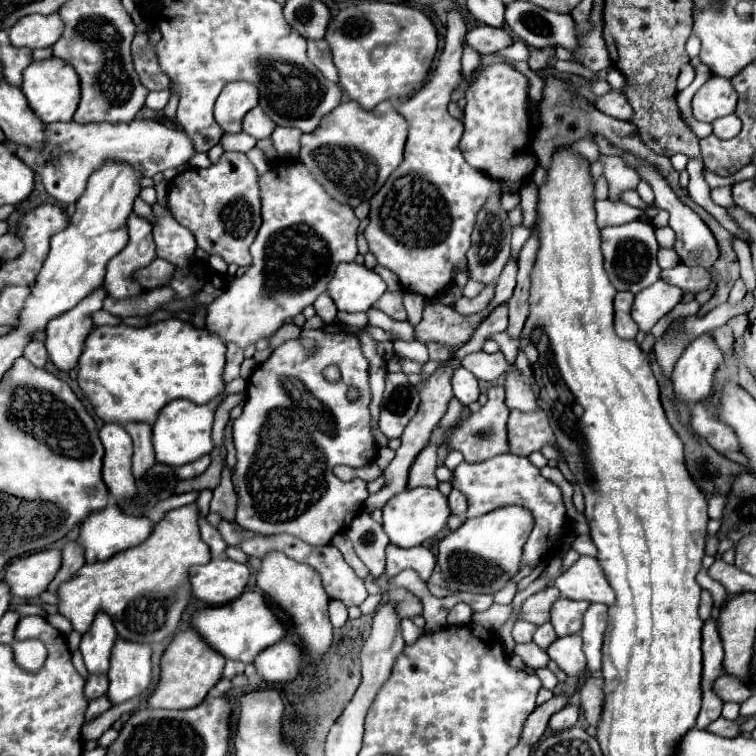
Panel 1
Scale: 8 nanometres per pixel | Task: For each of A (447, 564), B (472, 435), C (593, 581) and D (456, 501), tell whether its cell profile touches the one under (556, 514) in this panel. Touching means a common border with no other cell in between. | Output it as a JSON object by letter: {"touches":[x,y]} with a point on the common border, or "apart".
{"A":{"touches":[517,505]},"B":{"touches":[486,459]},"C":"apart","D":{"touches":[465,499]}}

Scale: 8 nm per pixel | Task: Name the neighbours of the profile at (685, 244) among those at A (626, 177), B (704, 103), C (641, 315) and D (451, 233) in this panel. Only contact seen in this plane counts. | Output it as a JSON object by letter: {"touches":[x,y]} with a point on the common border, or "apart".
{"A":{"touches":[629,167]},"B":"apart","C":"apart","D":"apart"}

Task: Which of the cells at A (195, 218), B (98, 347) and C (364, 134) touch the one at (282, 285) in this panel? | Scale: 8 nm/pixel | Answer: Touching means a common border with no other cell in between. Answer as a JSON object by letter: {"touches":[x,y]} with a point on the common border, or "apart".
{"A":{"touches":[259,226]},"B":{"touches":[216,335]},"C":{"touches":[323,186]}}

